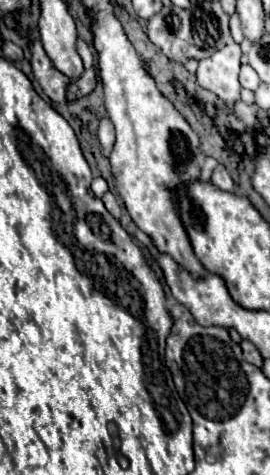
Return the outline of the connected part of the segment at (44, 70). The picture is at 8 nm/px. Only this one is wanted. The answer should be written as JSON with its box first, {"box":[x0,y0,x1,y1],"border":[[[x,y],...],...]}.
{"box":[30,33,70,101],"border":[[[30,33],[32,37],[32,71],[40,83],[40,87],[44,89],[44,93],[54,101],[66,101],[66,87],[70,85],[68,77],[64,77],[54,65],[52,61],[48,61],[48,55],[44,53],[40,41],[36,39],[36,33]]]}

